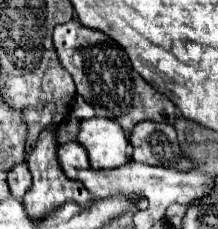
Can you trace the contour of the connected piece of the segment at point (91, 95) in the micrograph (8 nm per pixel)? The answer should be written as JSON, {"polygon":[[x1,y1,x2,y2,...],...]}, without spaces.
{"polygon":[[76,18,68,24,62,24,62,26,56,26,54,28,54,48,56,48,56,54,58,54,58,60,60,64,64,64,64,68,72,74,74,82,76,82,76,92,96,110,96,116,102,116,102,118,110,118,110,120,116,120,126,136,130,138,134,126,138,122,144,122,144,120,152,120,152,122,166,122,166,124,172,124,174,122,174,114,176,114,176,106,164,96,160,94,158,90,154,90,140,74,134,72,128,56,122,52,120,54,120,46,108,38,106,34,98,32,98,30,90,30,90,28,84,28]]}

